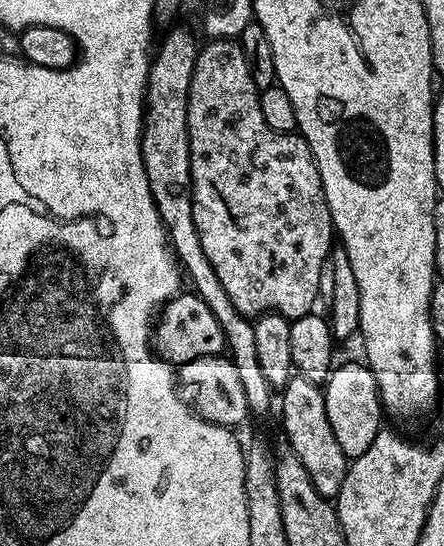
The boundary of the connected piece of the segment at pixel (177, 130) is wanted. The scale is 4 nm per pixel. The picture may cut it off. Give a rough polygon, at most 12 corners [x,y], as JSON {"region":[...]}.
{"region":[[182,23],[154,54],[142,163],[190,288],[213,311],[252,414],[272,408],[252,318],[229,300],[193,222]]}

